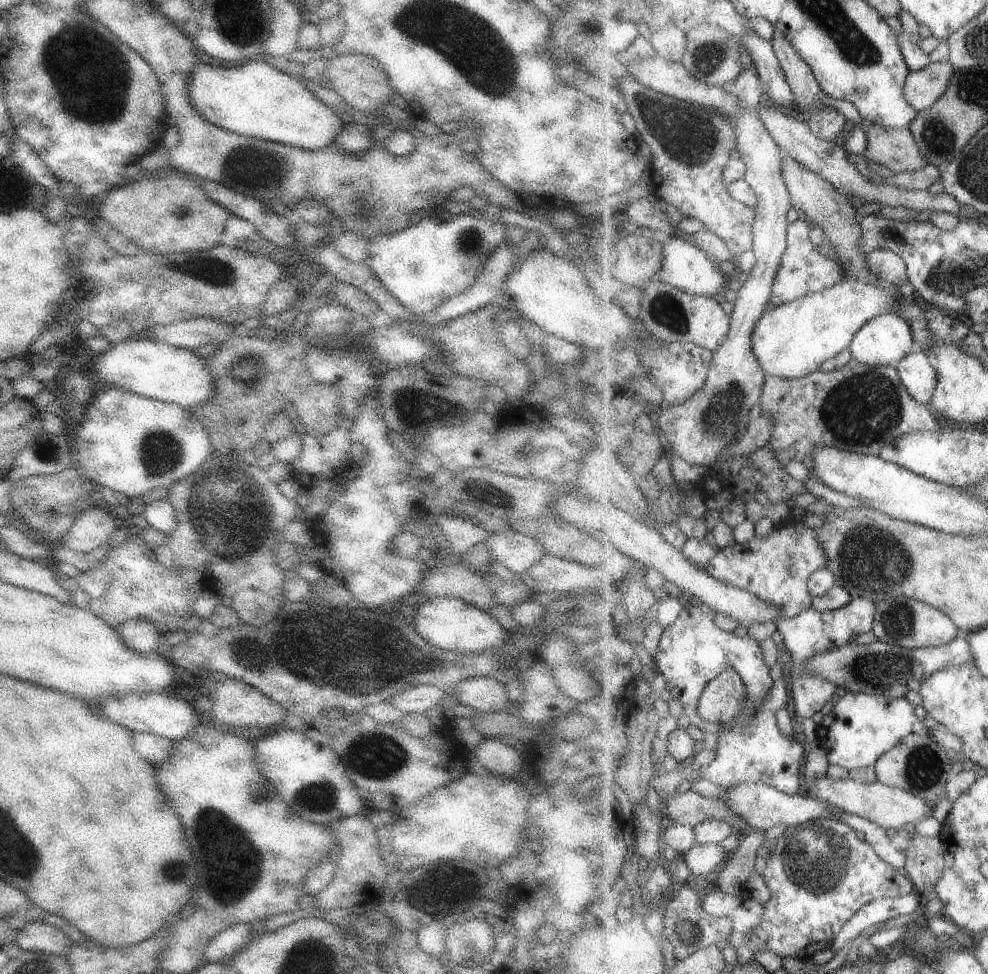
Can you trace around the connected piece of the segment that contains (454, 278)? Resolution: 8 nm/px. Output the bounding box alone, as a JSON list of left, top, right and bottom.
[366,213,507,316]

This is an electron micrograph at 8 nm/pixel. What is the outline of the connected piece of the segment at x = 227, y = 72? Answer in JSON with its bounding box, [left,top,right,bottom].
[188,59,347,150]

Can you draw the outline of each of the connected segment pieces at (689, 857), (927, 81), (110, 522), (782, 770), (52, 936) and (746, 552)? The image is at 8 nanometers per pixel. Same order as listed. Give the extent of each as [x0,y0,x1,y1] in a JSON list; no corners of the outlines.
[[685,844,729,877],[907,60,956,112],[62,506,116,553],[656,668,806,798],[16,921,72,957],[706,519,828,620]]

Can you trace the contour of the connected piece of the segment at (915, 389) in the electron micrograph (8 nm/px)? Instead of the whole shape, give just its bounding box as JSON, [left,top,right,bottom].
[894,351,940,405]

